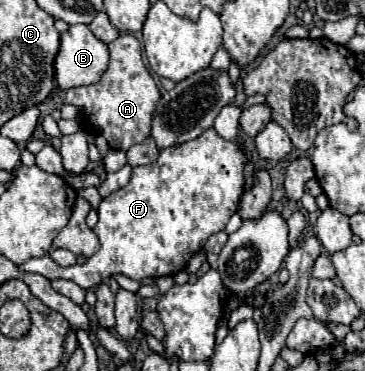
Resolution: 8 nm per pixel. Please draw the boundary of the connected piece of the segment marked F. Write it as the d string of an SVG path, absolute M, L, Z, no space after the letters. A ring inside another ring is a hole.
M213 128L205 130L195 140L165 148L155 164L135 166L129 184L101 200L97 208L99 222L93 228L95 234L99 236L101 248L91 258L87 258L83 266L75 264L69 268L61 268L49 256L41 256L41 258L31 258L29 262L23 262L19 270L41 274L47 280L57 280L57 278L71 280L85 290L99 286L103 278L109 278L115 274L123 274L131 280L141 280L147 276L151 278L175 276L177 272L185 270L185 264L195 252L203 248L203 242L211 234L223 230L231 214L237 212L239 200L243 196L243 184L245 184L243 164L245 164L245 154L233 142L227 142L219 134L215 134Z

